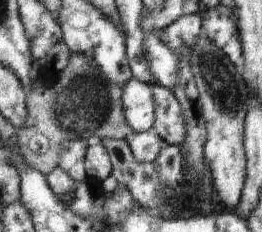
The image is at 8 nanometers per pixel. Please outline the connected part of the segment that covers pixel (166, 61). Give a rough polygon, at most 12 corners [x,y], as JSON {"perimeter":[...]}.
{"perimeter":[[153,32],[143,39],[149,72],[173,88],[178,56]]}

